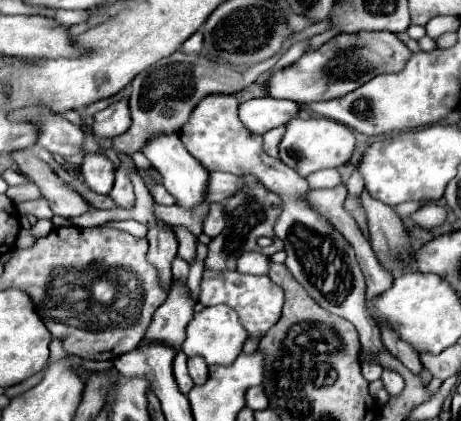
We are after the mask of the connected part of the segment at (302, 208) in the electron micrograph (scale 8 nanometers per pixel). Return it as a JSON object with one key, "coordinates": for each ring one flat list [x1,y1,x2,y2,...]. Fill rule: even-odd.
{"coordinates":[[213,94,209,98,203,98,193,110,193,114,189,116,189,122,185,122,185,126,181,128,181,140,185,148,209,172,235,170,233,174,237,176,249,172,257,176,267,190,281,196,283,210,275,224,275,236,281,238,285,244,285,252,287,252,285,266,321,308,349,320,357,328,361,346,365,350,371,350,371,352,381,350,383,342,381,342,379,326,373,320,373,316,365,310,365,280,357,264,353,246,349,246,345,236,325,216,321,216,317,210,309,206,307,180,303,180,295,170,289,170,289,166,285,166,281,160,275,160,265,154,261,146,263,142,261,136,251,134,241,124,237,116,237,108,239,108,239,100,235,96]]}

